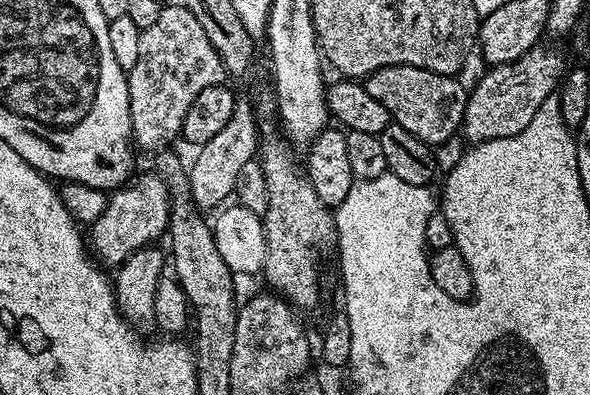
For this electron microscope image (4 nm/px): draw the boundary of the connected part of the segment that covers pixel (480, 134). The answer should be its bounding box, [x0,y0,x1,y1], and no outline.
[462,44,566,144]

